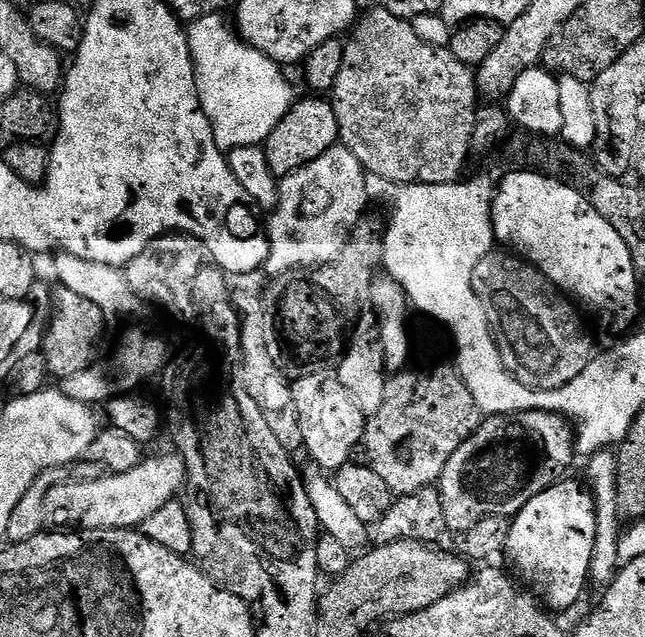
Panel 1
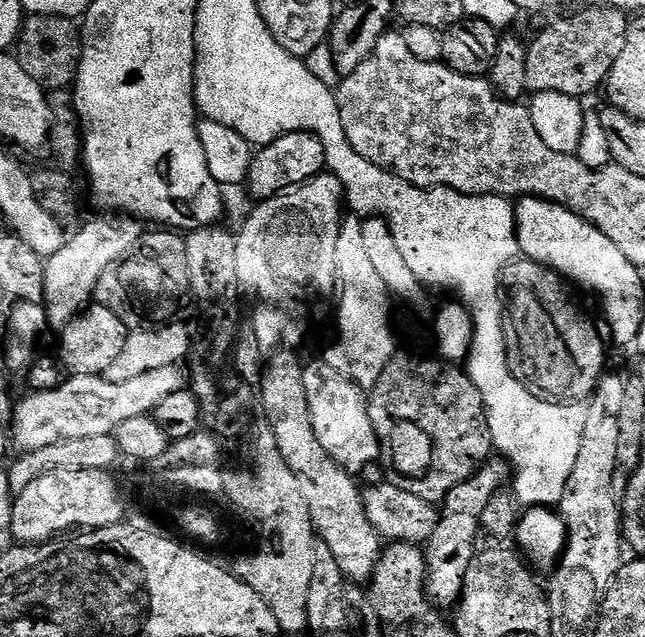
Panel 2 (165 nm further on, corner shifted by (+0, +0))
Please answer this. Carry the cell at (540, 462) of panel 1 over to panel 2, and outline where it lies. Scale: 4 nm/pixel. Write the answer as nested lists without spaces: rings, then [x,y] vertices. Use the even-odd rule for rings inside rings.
[[[492,458],[467,482],[454,486],[454,490],[450,490],[450,494],[442,502],[442,507],[439,509],[440,521],[434,534],[428,539],[424,553],[428,563],[424,589],[428,591],[428,599],[437,608],[452,610],[459,605],[460,595],[464,592],[466,570],[470,570],[470,562],[477,553],[476,527],[480,525],[480,515],[482,510],[486,510],[486,502],[490,502],[490,498],[501,491],[509,480],[508,461],[503,458]]]

